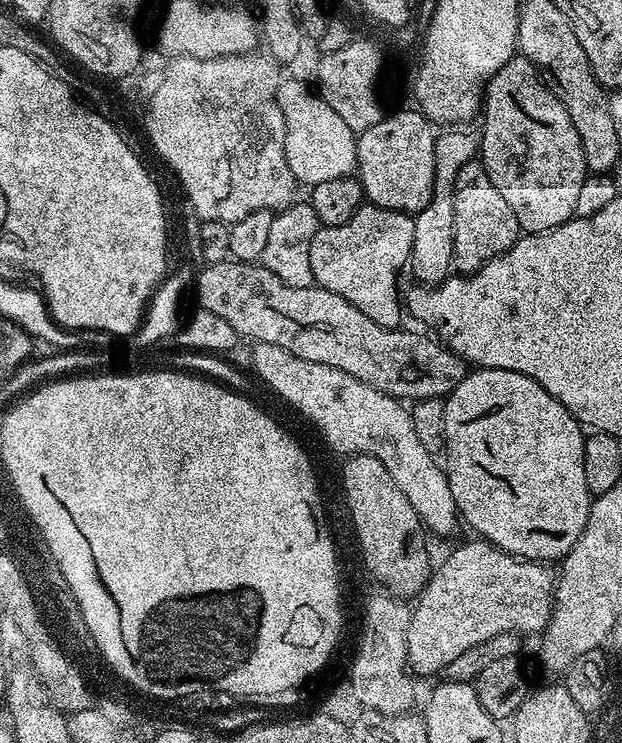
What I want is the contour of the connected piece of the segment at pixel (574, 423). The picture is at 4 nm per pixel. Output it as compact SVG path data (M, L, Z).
M476 368L469 371L468 376L462 378L462 382L458 382L456 389L444 400L444 409L446 410L446 434L444 435L442 456L446 461L450 494L454 494L456 510L461 521L465 525L469 524L476 531L473 533L479 539L488 540L504 552L520 557L521 560L563 561L574 546L574 542L578 542L582 530L586 530L586 522L594 499L586 486L586 470L582 470L585 433L582 431L580 421L572 417L570 410L566 410L566 406L562 406L562 402L558 402L558 398L554 398L546 390L542 390L542 386L538 386L538 382L534 382L534 378L530 378L526 374L518 374L514 370L498 370L497 368Z

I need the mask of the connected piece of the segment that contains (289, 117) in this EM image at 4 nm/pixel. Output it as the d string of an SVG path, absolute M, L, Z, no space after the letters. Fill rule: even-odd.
M285 77L280 81L276 97L286 122L286 160L290 172L297 183L311 188L319 182L351 175L355 171L357 135L309 84L298 78Z

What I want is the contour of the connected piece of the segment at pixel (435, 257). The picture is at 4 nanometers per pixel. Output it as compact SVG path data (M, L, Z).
M448 126L436 137L434 146L434 190L430 202L414 216L414 246L410 272L419 283L426 285L441 284L453 271L454 254L454 178L466 162L477 159L478 136L475 131L467 132L464 126Z

